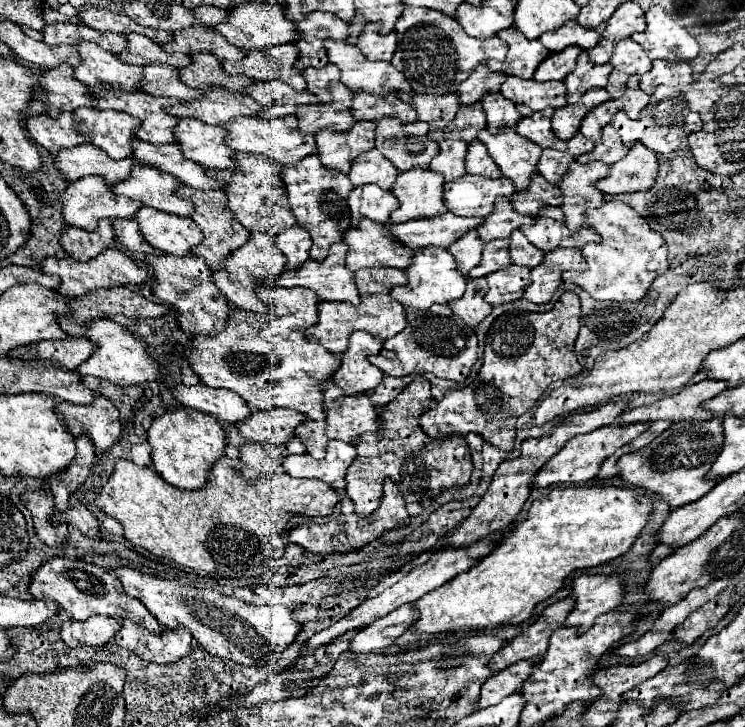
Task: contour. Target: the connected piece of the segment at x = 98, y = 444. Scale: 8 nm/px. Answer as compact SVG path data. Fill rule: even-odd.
M96 395L90 405L74 405L66 401L58 401L56 407L62 413L74 437L82 433L90 435L96 453L106 451L120 439L120 431L122 431L118 421L120 413L108 397Z

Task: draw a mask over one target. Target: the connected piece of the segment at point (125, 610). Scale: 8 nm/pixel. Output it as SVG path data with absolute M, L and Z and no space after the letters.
M54 557L54 559L46 561L38 571L32 573L28 593L34 599L56 601L76 621L84 621L90 615L108 615L108 617L116 617L116 619L132 619L134 623L146 627L148 631L154 631L154 633L162 631L162 625L154 619L154 615L150 615L150 611L138 599L126 595L114 575L110 575L106 569L102 569L94 563L84 563L82 559Z

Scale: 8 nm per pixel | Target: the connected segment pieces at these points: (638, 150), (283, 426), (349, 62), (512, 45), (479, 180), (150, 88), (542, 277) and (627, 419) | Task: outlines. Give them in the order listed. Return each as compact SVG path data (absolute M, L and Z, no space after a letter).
M638 141L630 147L626 159L620 159L618 163L610 165L608 177L600 179L596 187L602 193L648 191L654 185L656 169L658 169L656 153Z
M278 407L270 411L254 411L250 419L240 421L236 427L244 439L282 445L294 435L296 425L302 421L306 421L306 417L300 411Z
M324 41L330 63L340 69L340 81L352 91L386 95L388 91L410 91L406 77L390 61L368 61L354 45Z
M511 27L497 34L508 45L504 61L486 61L486 65L494 71L502 71L504 75L516 75L522 79L532 79L536 67L548 57L546 47L538 39L526 39L518 29Z
M464 175L462 179L444 183L444 203L448 211L458 217L486 217L490 215L490 211L494 211L494 203L498 197L506 197L512 193L514 193L514 185L506 177L490 179L490 177L480 177L480 175Z
M148 63L142 67L144 77L140 81L140 89L144 93L150 93L154 97L174 97L182 101L194 101L202 93L198 89L192 89L184 85L176 73L174 67L164 65L164 63Z
M558 247L554 251L544 253L544 261L538 267L532 267L530 271L532 283L524 291L524 299L532 303L548 303L558 285L562 283L560 273L566 269L586 269L586 261L582 259L582 253L578 249Z
M698 381L692 385L686 385L682 391L668 395L648 407L636 407L630 411L624 411L620 415L620 425L632 425L632 423L652 423L652 421L668 421L668 423L678 423L678 421L706 421L710 415L700 407L702 401L716 397L726 389L724 383L720 381Z

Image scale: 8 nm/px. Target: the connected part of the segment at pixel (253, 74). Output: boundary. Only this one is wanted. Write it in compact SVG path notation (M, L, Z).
M294 43L278 45L270 49L250 49L244 53L240 61L226 61L220 59L220 65L230 75L246 75L250 79L280 79L294 87L296 91L306 87L306 81L302 73L294 67L294 61L298 59L298 49Z

